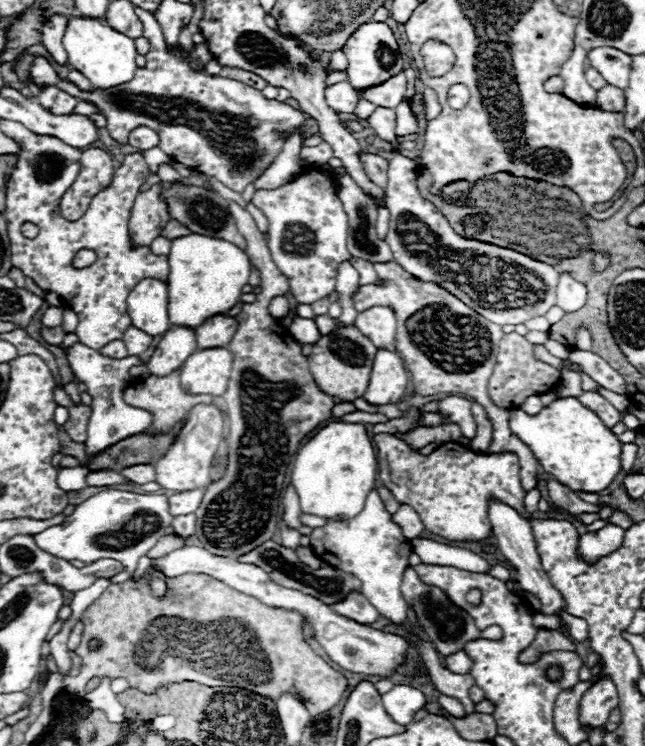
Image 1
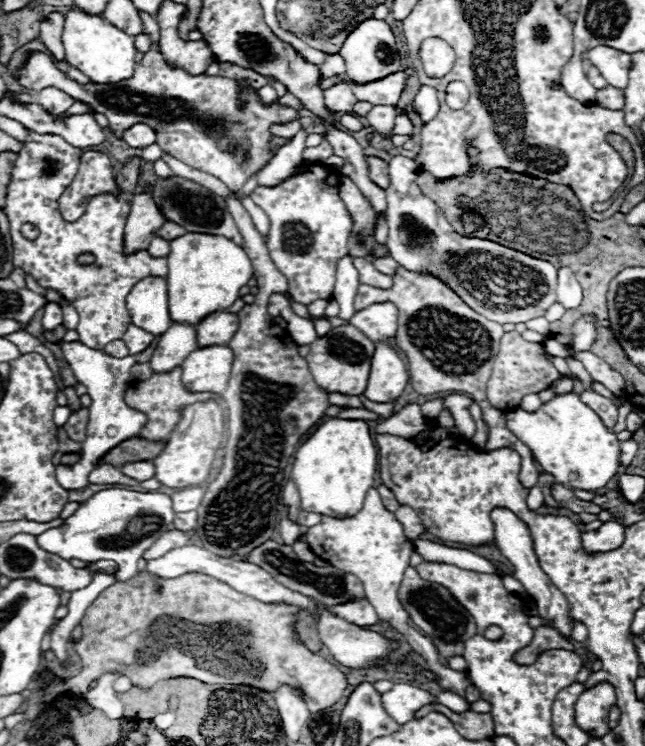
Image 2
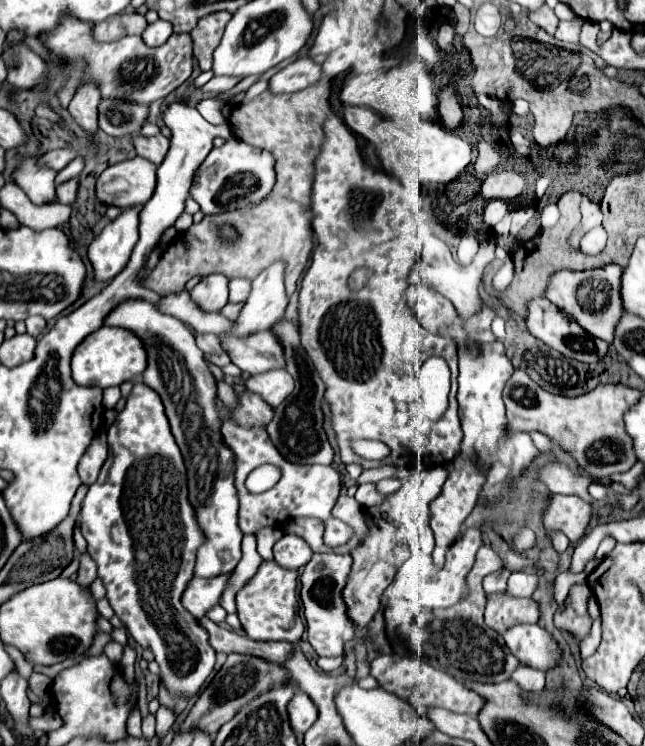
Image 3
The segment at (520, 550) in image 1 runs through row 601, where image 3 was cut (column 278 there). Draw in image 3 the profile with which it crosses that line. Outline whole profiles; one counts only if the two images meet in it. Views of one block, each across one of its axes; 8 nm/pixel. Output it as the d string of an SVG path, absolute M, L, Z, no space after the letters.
M284 534L276 544L274 544L274 560L282 566L282 568L290 568L290 570L298 570L302 568L308 560L312 558L312 550L310 546L294 534Z

